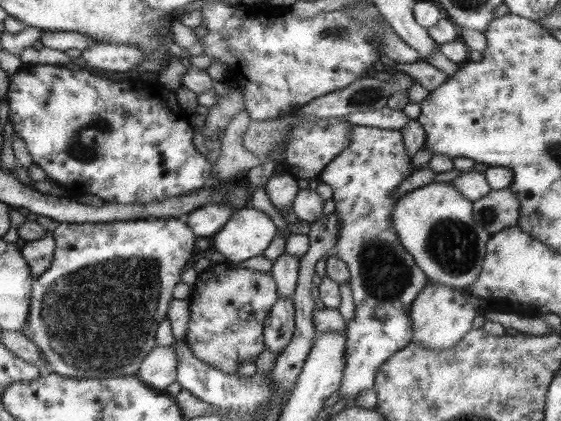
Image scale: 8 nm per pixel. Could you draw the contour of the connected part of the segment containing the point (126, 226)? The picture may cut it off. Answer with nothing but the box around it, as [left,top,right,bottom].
[22,217,195,379]

